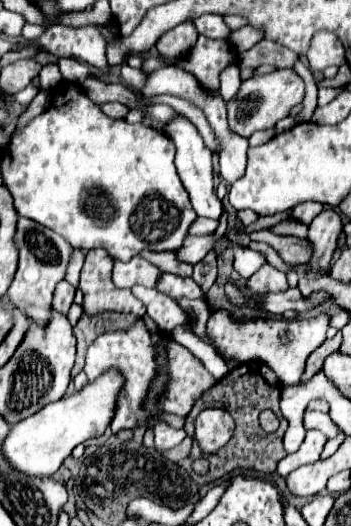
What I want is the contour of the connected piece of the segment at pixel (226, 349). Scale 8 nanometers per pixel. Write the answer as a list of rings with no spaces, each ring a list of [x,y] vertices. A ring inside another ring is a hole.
[[[215,311],[211,313],[207,321],[207,337],[211,339],[215,351],[235,363],[259,359],[267,363],[279,377],[283,385],[299,383],[305,371],[305,359],[313,349],[317,349],[325,341],[325,333],[329,327],[329,315],[319,313],[313,319],[297,319],[297,321],[285,321],[285,319],[265,319],[265,317],[249,317],[243,319],[233,311]]]

